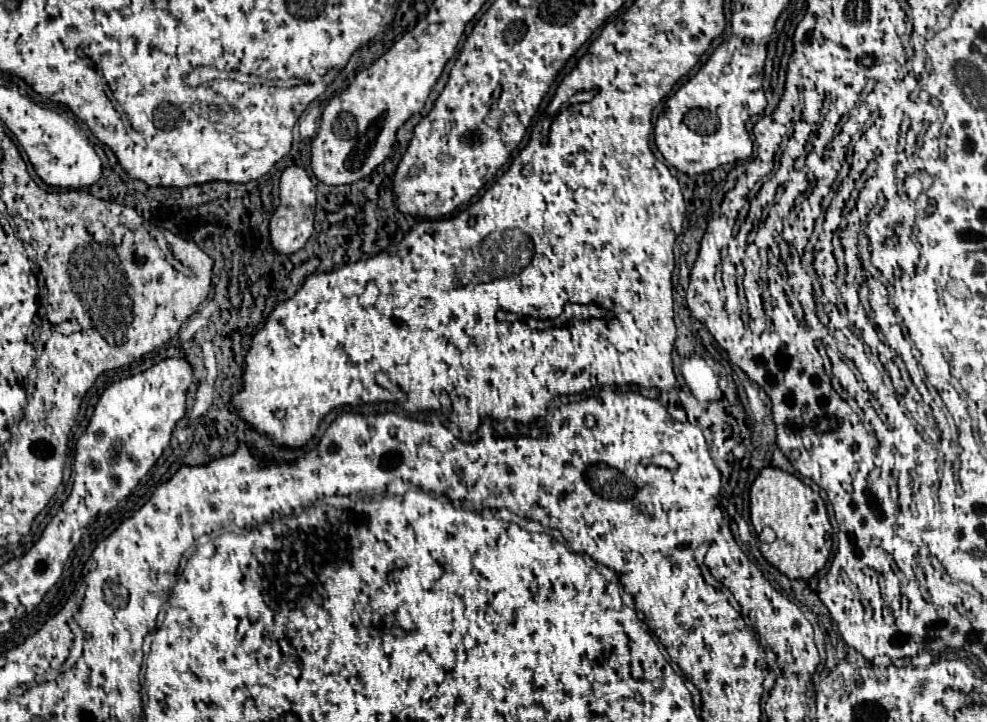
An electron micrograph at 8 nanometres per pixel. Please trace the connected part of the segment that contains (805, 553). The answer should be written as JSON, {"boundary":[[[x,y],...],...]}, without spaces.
{"boundary":[[[767,467],[751,485],[749,497],[751,521],[761,521],[761,527],[755,529],[761,531],[763,527],[771,527],[777,535],[775,543],[761,543],[759,549],[763,557],[789,579],[811,579],[817,575],[825,567],[831,553],[831,523],[821,495],[791,473]]]}

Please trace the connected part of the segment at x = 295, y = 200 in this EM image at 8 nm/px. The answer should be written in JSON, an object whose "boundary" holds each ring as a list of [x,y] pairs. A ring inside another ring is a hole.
{"boundary":[[[293,165],[283,171],[281,183],[279,183],[279,201],[281,203],[269,221],[269,241],[275,249],[275,253],[293,255],[295,251],[303,249],[303,245],[313,235],[313,221],[315,221],[315,207],[317,207],[315,187],[313,187],[311,179],[307,177],[305,169]]]}

